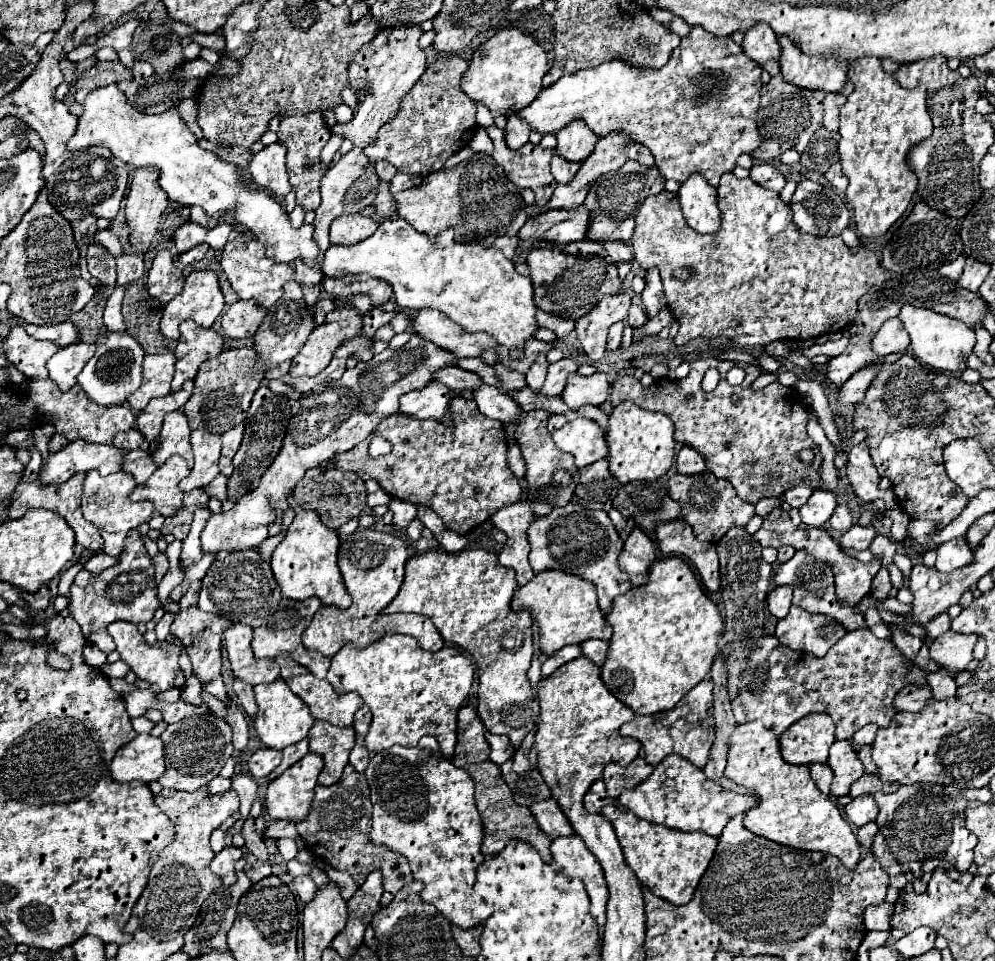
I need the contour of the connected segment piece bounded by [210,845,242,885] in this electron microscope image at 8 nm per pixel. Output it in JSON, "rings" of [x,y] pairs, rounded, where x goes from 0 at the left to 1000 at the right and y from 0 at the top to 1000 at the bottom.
{"rings":[[[229,879],[225,886],[221,886],[213,896],[213,906],[225,915],[225,921],[233,921],[237,917],[237,896],[243,892],[243,883]]]}

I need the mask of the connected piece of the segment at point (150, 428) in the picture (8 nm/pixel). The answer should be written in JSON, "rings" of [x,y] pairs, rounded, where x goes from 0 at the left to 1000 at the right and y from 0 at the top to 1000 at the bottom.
{"rings":[[[187,396],[183,401],[183,405],[179,409],[171,409],[167,413],[161,413],[161,415],[155,415],[147,421],[147,426],[143,426],[137,434],[137,442],[139,442],[139,448],[149,457],[149,459],[157,459],[159,453],[161,453],[161,446],[163,446],[163,438],[167,434],[167,430],[171,428],[179,428],[183,426],[183,421],[191,415],[193,411],[193,396]]]}

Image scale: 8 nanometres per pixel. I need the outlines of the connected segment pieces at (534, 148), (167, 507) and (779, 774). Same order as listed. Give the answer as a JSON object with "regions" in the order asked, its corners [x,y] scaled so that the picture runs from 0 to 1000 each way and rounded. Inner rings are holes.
{"regions":[[[[494,130],[488,138],[496,149],[496,168],[507,174],[515,190],[521,195],[533,195],[538,201],[538,212],[546,216],[559,197],[559,188],[553,180],[555,157],[537,149],[529,149],[529,153],[515,157],[509,153],[505,134]]],[[[173,473],[165,484],[161,484],[153,496],[137,505],[131,513],[133,521],[153,521],[157,532],[165,538],[173,538],[183,528],[183,511],[179,503],[191,494],[187,480],[179,473]]],[[[764,748],[742,753],[736,763],[732,796],[728,806],[751,821],[762,825],[762,840],[754,842],[748,850],[748,861],[778,877],[786,877],[808,886],[830,886],[842,892],[852,904],[864,896],[864,879],[858,865],[846,850],[834,829],[830,829],[814,811],[812,798],[800,798],[786,790],[784,767],[768,757]]]]}

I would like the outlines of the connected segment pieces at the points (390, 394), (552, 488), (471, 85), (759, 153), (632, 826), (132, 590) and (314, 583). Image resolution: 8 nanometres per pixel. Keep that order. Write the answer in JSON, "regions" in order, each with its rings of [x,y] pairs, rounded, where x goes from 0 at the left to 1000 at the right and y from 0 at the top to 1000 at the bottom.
{"regions":[[[[414,351],[404,363],[394,365],[390,361],[376,369],[376,374],[368,378],[362,376],[356,384],[348,384],[342,394],[322,399],[299,417],[293,417],[295,430],[291,432],[291,444],[283,469],[251,517],[237,521],[231,532],[209,540],[207,550],[203,553],[203,571],[207,575],[221,575],[261,567],[269,559],[269,546],[275,542],[277,530],[289,530],[287,513],[295,509],[310,488],[322,486],[336,471],[354,467],[362,459],[370,457],[386,434],[400,430],[400,415],[406,409],[426,405],[434,396],[434,388],[452,380],[454,374],[456,369],[452,365],[432,359],[432,355],[424,355],[422,351]]],[[[531,428],[525,430],[519,436],[519,459],[523,461],[525,473],[531,482],[531,490],[529,490],[529,501],[531,501],[531,521],[535,532],[541,538],[547,538],[549,534],[553,534],[557,528],[567,528],[573,523],[577,509],[581,505],[581,486],[577,484],[577,476],[573,471],[561,469],[561,465],[557,463],[549,442],[551,436],[555,434],[553,428]]],[[[505,30],[476,53],[470,76],[464,80],[464,93],[474,105],[490,109],[494,118],[513,118],[513,113],[529,111],[539,103],[549,76],[551,61],[547,51],[523,30]]],[[[786,78],[776,80],[766,91],[766,105],[762,116],[762,128],[766,138],[766,151],[756,159],[756,165],[774,170],[782,161],[786,161],[792,155],[808,157],[814,149],[816,140],[826,132],[826,118],[828,118],[828,95],[812,95],[798,91],[786,82]]],[[[609,838],[609,842],[605,842],[605,848],[615,856],[627,883],[629,898],[639,908],[643,919],[671,940],[689,942],[695,935],[714,894],[718,892],[722,873],[704,865],[691,867],[669,858],[659,858],[639,850],[633,844],[623,844],[619,838]]],[[[139,550],[131,553],[127,559],[125,573],[121,575],[121,584],[98,598],[92,598],[86,611],[72,609],[70,611],[70,638],[82,652],[82,659],[90,671],[96,671],[105,680],[115,677],[115,665],[109,661],[107,652],[115,646],[133,646],[133,648],[149,648],[157,634],[163,632],[157,617],[155,602],[155,586],[149,582],[147,569],[141,561]]],[[[295,528],[297,538],[289,548],[289,555],[273,575],[273,596],[287,623],[304,625],[310,621],[320,621],[324,630],[336,630],[340,634],[352,632],[352,619],[346,611],[344,596],[340,592],[340,569],[342,561],[336,550],[324,546],[320,534]]]]}

